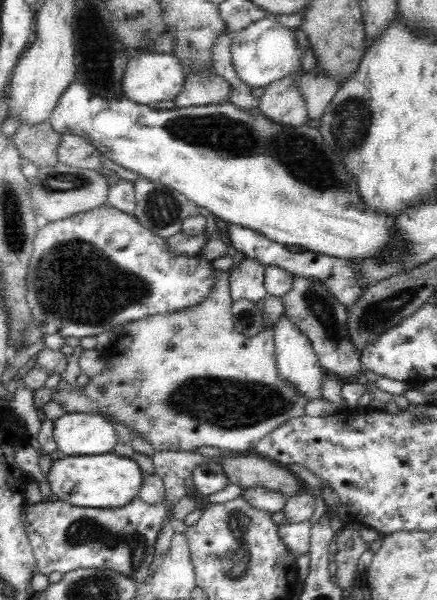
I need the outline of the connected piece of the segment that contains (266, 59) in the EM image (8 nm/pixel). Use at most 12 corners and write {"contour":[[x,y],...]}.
{"contour":[[276,16],[229,32],[235,73],[267,87],[300,68],[294,29]]}

